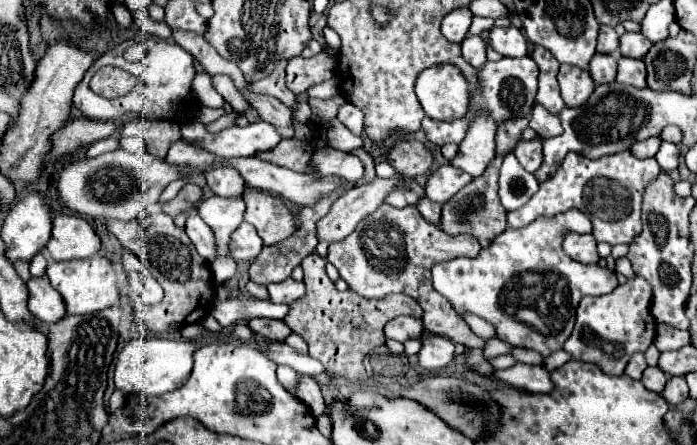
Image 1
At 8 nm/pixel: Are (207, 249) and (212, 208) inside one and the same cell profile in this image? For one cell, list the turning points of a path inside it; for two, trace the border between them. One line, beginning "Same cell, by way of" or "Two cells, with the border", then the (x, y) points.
Two cells, with the border (198, 211), (199, 216), (211, 227), (211, 230), (213, 231), (217, 245), (218, 257)

